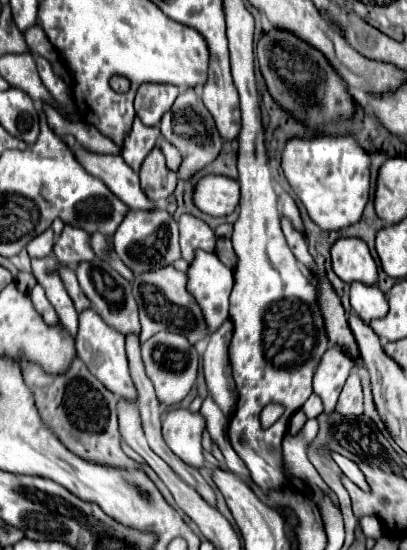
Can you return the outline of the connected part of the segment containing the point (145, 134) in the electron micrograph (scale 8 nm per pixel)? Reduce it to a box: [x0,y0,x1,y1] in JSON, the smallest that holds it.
[122,120,160,172]

